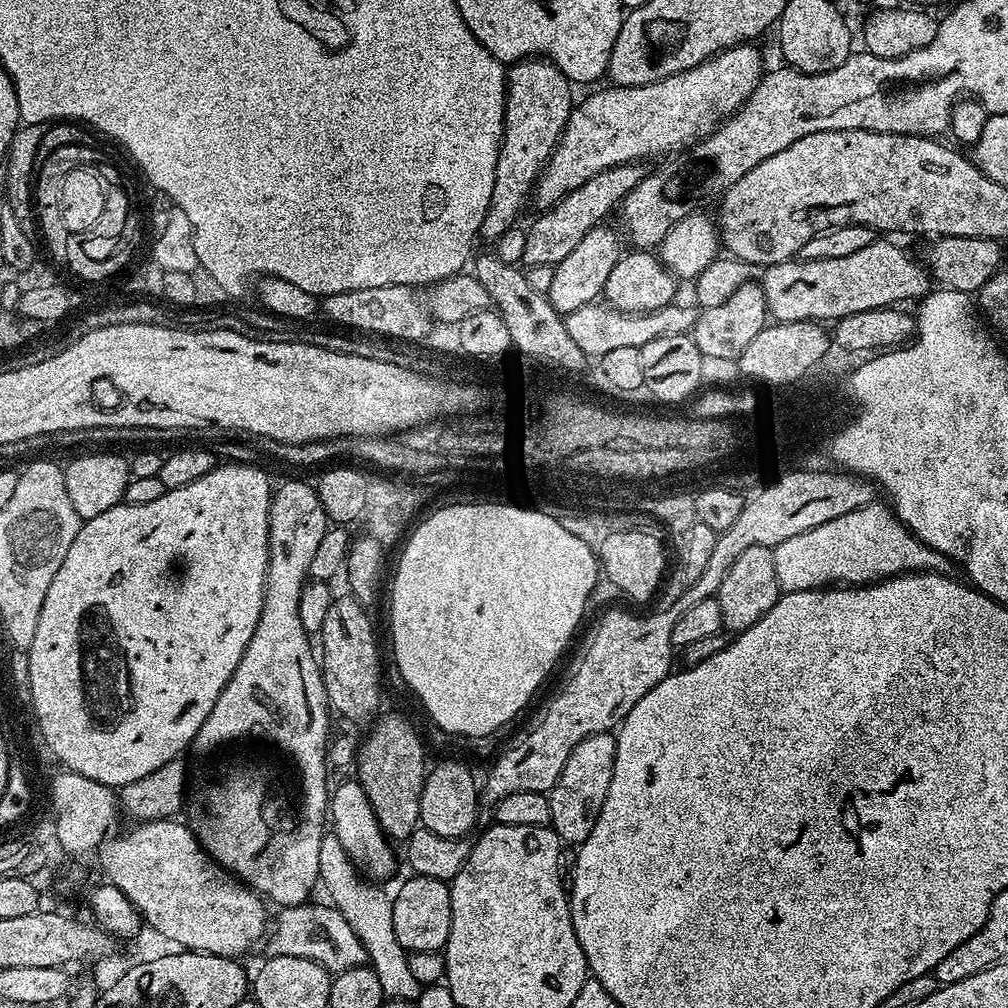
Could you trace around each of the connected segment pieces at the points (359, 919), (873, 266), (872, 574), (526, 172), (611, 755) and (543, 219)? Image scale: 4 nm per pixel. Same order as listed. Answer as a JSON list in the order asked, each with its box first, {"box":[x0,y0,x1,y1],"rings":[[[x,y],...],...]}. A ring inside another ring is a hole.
[{"box":[318,831,422,1002],"rings":[[[325,831],[322,846],[318,850],[319,883],[328,887],[330,903],[339,910],[342,918],[350,922],[350,930],[358,934],[362,946],[366,946],[370,967],[378,974],[378,982],[382,982],[385,997],[393,1000],[415,1002],[420,996],[422,985],[410,975],[408,953],[394,938],[394,910],[392,896],[384,893],[383,887],[367,882],[346,854],[342,842],[338,842],[338,834],[334,831]]]},{"box":[763,238,930,324],"rings":[[[877,238],[870,246],[857,250],[846,258],[822,258],[821,260],[801,260],[793,258],[781,264],[770,264],[763,269],[764,298],[768,303],[768,315],[773,321],[785,324],[799,320],[817,322],[838,322],[844,316],[858,314],[875,308],[891,308],[903,305],[903,300],[919,301],[930,291],[930,272],[904,248],[891,244],[891,239]]]},{"box":[774,502,946,592],"rings":[[[873,502],[834,522],[822,522],[806,534],[794,534],[774,549],[774,570],[781,589],[789,592],[826,588],[829,586],[859,586],[874,584],[890,576],[906,572],[939,572],[946,557],[921,544],[892,511],[891,507]]]},{"box":[477,58,574,245],"rings":[[[529,58],[509,67],[506,74],[503,138],[495,167],[490,206],[477,232],[479,243],[495,245],[502,233],[515,227],[516,218],[527,196],[529,199],[535,180],[552,156],[569,114],[572,113],[574,99],[571,90],[571,81],[552,61]]]},{"box":[547,732,616,846],"rings":[[[599,732],[574,746],[570,758],[566,758],[566,766],[562,766],[562,774],[558,782],[547,793],[550,802],[551,828],[560,836],[565,845],[579,846],[594,830],[594,822],[598,822],[598,814],[602,810],[602,802],[606,802],[606,790],[610,790],[610,778],[614,774],[614,758],[616,757],[616,737],[612,732]]]},{"box":[523,162,645,268],"rings":[[[640,162],[607,168],[561,198],[555,208],[541,211],[540,217],[532,225],[527,225],[523,263],[528,268],[560,264],[562,258],[566,258],[566,254],[570,254],[570,250],[574,250],[574,246],[578,246],[578,242],[582,242],[592,228],[603,225],[607,221],[604,219],[615,208],[617,211],[621,207],[624,197],[638,186],[638,182],[642,182],[645,174],[645,165]]]}]

